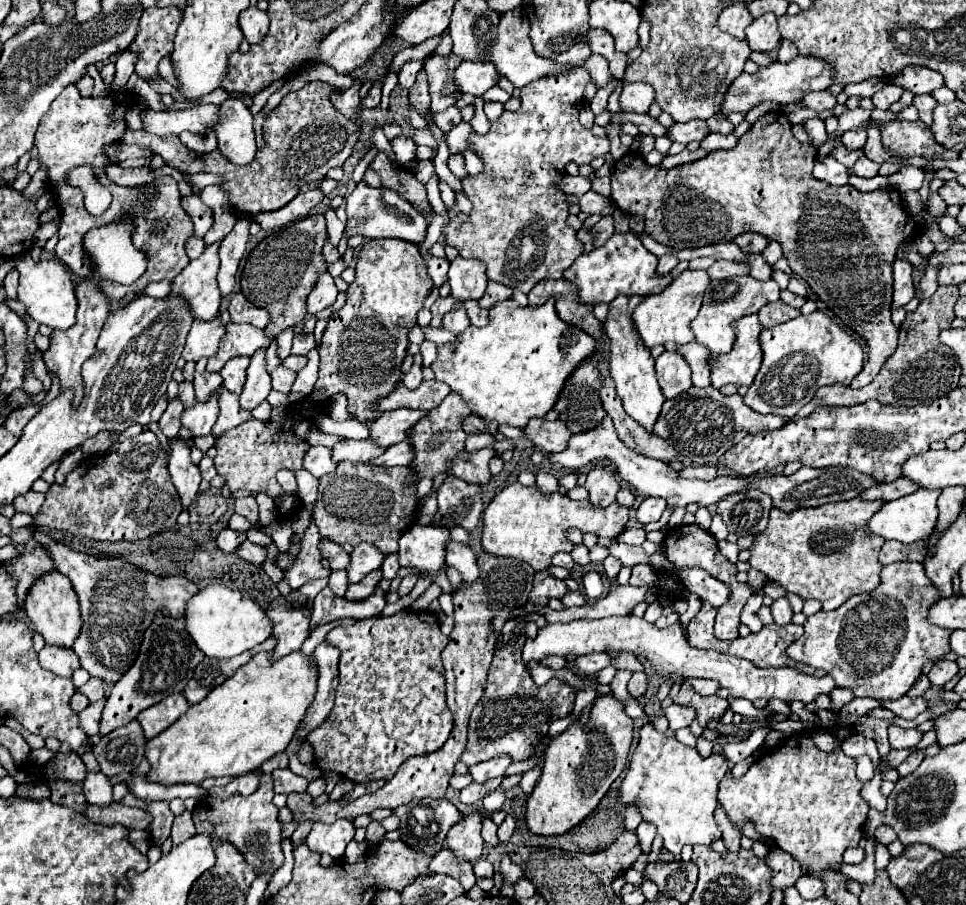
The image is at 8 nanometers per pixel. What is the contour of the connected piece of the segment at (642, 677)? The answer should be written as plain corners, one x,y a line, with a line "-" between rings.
633,672
627,688
629,688
629,692
631,692
635,698
639,698
639,696
643,696
643,692
646,692
647,685
648,679
645,672

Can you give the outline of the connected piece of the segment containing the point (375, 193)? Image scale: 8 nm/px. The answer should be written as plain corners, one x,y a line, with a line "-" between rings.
361,180
347,200
347,226
345,226
345,232
343,232
345,238
359,234
365,240
371,240
371,238
401,238
401,240
419,244
425,238
425,230
427,230
425,218
407,200
403,200
393,190
371,188
371,186
367,186
365,180

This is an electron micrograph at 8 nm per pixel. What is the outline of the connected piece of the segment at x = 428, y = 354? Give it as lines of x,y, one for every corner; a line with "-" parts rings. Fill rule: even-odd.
423,340
421,342
421,356
423,356
423,366
431,366
431,362
435,360
435,342
427,342
427,340

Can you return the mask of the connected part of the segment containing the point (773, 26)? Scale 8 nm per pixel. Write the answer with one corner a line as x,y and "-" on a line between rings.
767,12
759,18
755,18
747,28
747,44
751,50
759,50
759,52
773,52
779,42
779,30
777,30
777,16
773,16
773,12

